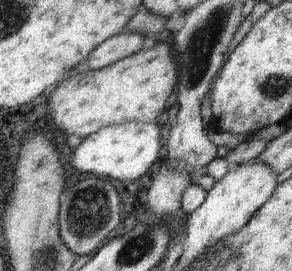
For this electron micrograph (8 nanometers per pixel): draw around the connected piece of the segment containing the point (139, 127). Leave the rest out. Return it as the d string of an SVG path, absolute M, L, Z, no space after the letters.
M123 122L119 125L101 128L91 136L85 137L71 153L69 165L77 173L91 175L109 175L117 181L137 181L147 173L147 169L155 163L159 153L159 122L144 124L141 122Z

